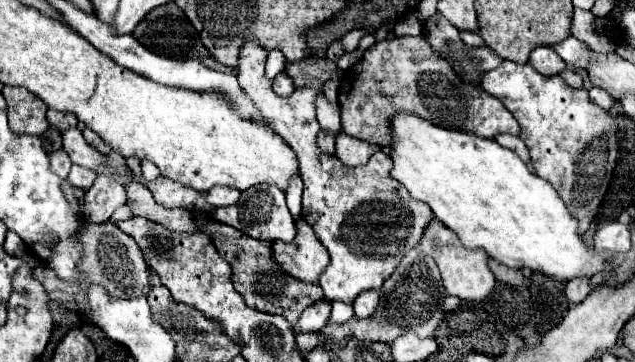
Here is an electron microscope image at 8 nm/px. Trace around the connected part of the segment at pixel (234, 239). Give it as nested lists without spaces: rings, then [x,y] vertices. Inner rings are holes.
[[[221,222],[205,224],[203,232],[207,236],[211,236],[219,256],[231,264],[231,268],[233,268],[233,286],[243,296],[247,306],[251,306],[255,310],[261,310],[261,312],[267,312],[267,314],[283,314],[293,326],[297,326],[297,320],[299,320],[301,312],[307,306],[311,306],[311,304],[315,304],[317,300],[323,298],[321,286],[305,284],[301,280],[293,280],[291,276],[283,274],[283,270],[279,270],[279,266],[275,266],[275,260],[271,256],[259,254],[263,250],[265,242],[249,238],[247,234],[239,232],[237,228],[231,228],[231,226],[221,224]]]

